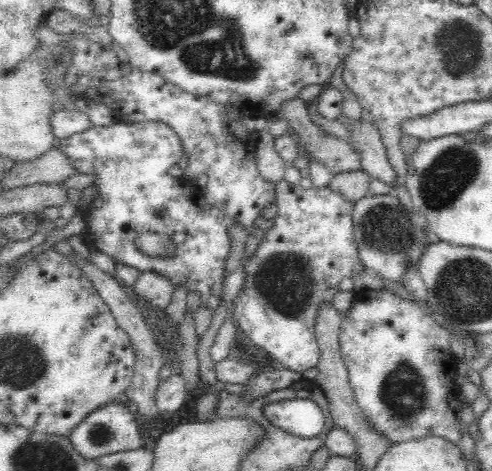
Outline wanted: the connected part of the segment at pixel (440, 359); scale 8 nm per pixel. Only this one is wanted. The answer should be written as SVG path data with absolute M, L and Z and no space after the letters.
M364 289L363 291L356 293L353 303L348 309L348 314L342 318L342 326L339 330L338 340L340 343L340 352L347 368L347 375L349 376L350 385L359 404L359 408L363 410L365 418L373 424L373 428L383 434L385 438L391 440L394 444L397 442L421 439L430 435L439 436L445 438L455 444L461 437L460 425L460 413L463 409L462 401L460 401L460 389L456 385L455 379L458 377L457 364L461 361L453 354L449 347L450 333L445 330L441 325L437 324L435 320L427 314L426 309L417 301L411 299L402 299L395 296L388 290L377 289Z

